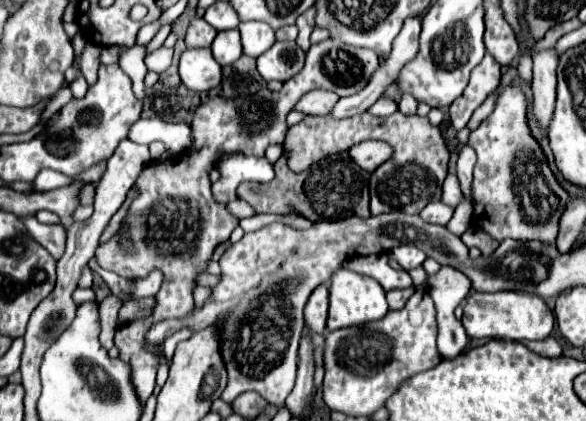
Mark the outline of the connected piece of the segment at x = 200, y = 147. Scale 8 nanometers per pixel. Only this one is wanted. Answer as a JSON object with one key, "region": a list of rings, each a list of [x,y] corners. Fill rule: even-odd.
{"region":[[[338,40],[312,44],[306,52],[304,68],[294,78],[284,82],[280,92],[270,92],[264,88],[248,98],[214,96],[196,106],[190,124],[194,136],[192,148],[184,150],[176,162],[154,160],[146,170],[140,172],[138,180],[134,182],[138,196],[132,200],[124,218],[124,222],[130,224],[128,228],[132,230],[132,246],[136,246],[136,254],[124,254],[124,250],[120,250],[120,234],[116,234],[108,244],[96,250],[96,258],[104,270],[112,270],[128,280],[146,278],[152,270],[160,270],[164,274],[164,282],[154,296],[156,306],[152,314],[120,326],[114,336],[120,358],[132,364],[132,384],[142,402],[146,402],[146,398],[152,394],[156,386],[156,370],[160,366],[158,356],[148,350],[150,342],[146,340],[146,334],[150,326],[168,318],[186,318],[192,314],[192,292],[196,288],[196,278],[206,272],[214,248],[226,242],[232,230],[238,226],[238,218],[226,210],[226,204],[218,204],[214,200],[208,178],[210,170],[224,154],[264,156],[268,146],[284,142],[288,130],[286,116],[306,92],[324,88],[336,92],[338,96],[352,96],[368,84],[376,68],[378,56],[368,48],[348,46]]]}

